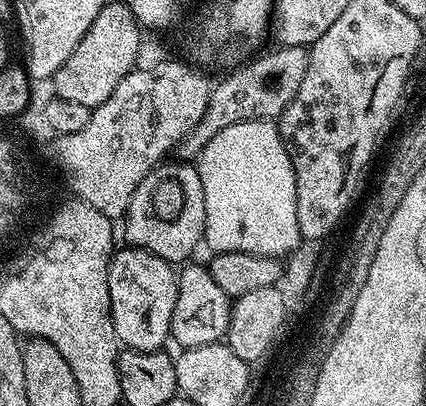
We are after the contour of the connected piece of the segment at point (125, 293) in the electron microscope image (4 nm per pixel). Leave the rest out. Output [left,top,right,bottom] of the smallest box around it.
[109,246,179,352]

